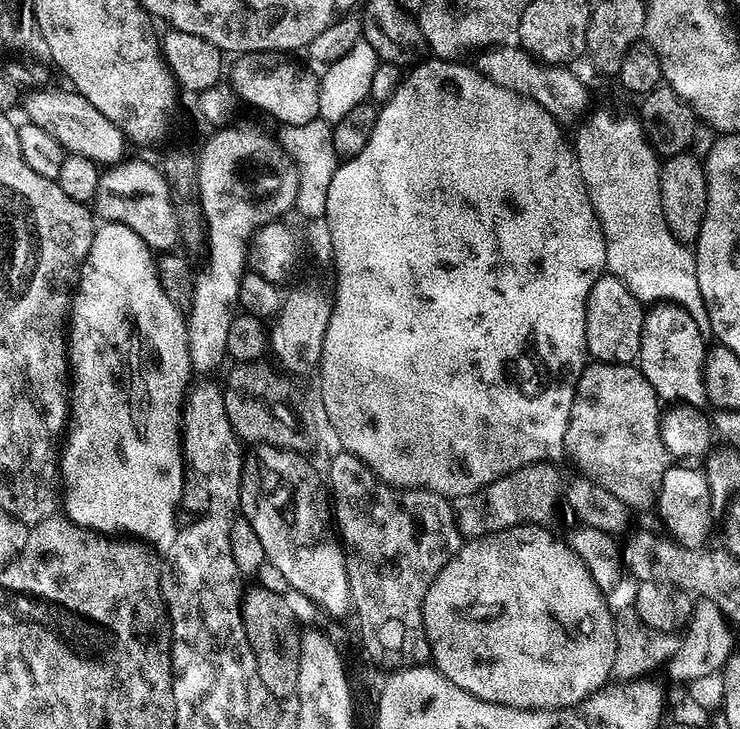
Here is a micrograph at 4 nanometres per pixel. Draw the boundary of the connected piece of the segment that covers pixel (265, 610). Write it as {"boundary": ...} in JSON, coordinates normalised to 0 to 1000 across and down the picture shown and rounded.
{"boundary":[[[350,804],[328,813],[324,824],[324,841],[332,864],[332,875],[338,881],[338,892],[343,892],[343,908],[349,919],[349,930],[359,940],[359,947],[376,957],[399,956],[403,941],[403,903],[405,901],[407,863],[400,861],[400,850],[395,846],[395,834],[382,816],[368,813]]]}

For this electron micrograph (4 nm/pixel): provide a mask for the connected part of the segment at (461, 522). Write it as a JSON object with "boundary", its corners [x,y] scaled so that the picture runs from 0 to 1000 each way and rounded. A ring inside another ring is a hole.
{"boundary":[[[746,634],[705,639],[630,682],[623,690],[627,693],[616,702],[616,724],[628,742],[635,742],[689,722],[735,719],[745,711],[755,686],[758,690],[757,647]]]}

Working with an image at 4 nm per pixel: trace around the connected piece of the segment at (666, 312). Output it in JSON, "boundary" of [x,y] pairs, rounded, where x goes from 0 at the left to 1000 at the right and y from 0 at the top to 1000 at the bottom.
{"boundary":[[[888,414],[872,427],[862,503],[878,529],[884,529],[893,550],[923,551],[936,557],[953,553],[953,487],[954,464],[943,458],[943,446],[926,422],[915,417]]]}

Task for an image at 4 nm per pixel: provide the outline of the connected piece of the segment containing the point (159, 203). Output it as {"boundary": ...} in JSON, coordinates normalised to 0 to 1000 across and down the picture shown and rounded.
{"boundary":[[[173,217],[161,225],[142,229],[136,235],[135,248],[131,252],[127,270],[127,291],[136,303],[147,307],[176,310],[176,316],[186,320],[192,326],[192,332],[197,332],[200,339],[207,343],[236,342],[243,328],[241,305],[238,303],[235,283],[232,281],[232,259],[227,246],[224,246],[220,235],[212,226],[209,230],[208,226],[199,225],[195,219],[177,219],[177,217]]]}

